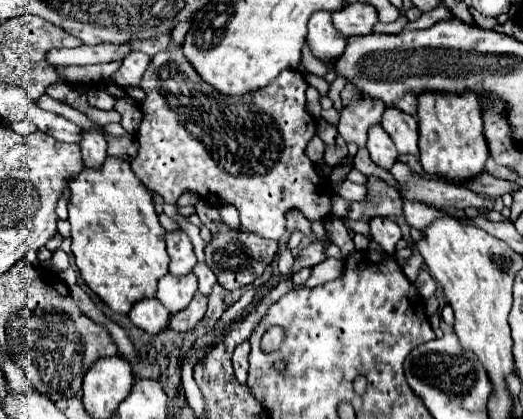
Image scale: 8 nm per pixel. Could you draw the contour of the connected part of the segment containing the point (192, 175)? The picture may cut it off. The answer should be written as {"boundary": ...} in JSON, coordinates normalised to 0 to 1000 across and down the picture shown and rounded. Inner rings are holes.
{"boundary":[[[337,117],[337,122],[314,122],[314,126],[302,126],[291,136],[272,193],[268,193],[268,208],[275,212],[275,222],[287,222],[294,217],[298,227],[279,227],[279,241],[268,241],[268,265],[272,265],[272,294],[268,294],[268,308],[260,317],[260,337],[264,337],[264,375],[252,384],[252,403],[256,413],[264,418],[264,427],[291,456],[302,456],[317,484],[329,484],[337,489],[337,480],[344,475],[348,461],[356,456],[367,456],[375,461],[379,470],[386,470],[394,484],[402,489],[447,489],[459,508],[459,532],[463,532],[463,547],[470,551],[489,551],[497,566],[509,566],[509,570],[535,570],[543,561],[543,523],[547,523],[547,508],[554,499],[570,499],[577,504],[577,513],[589,523],[589,527],[620,527],[631,508],[635,508],[635,465],[623,465],[623,427],[604,408],[604,399],[597,394],[597,384],[585,375],[581,356],[589,346],[589,337],[604,322],[604,289],[597,284],[597,274],[585,265],[585,232],[581,232],[581,217],[589,208],[581,179],[574,169],[539,169],[512,208],[505,208],[501,217],[489,217],[482,227],[467,227],[467,232],[428,232],[424,222],[417,222],[413,212],[405,212],[402,203],[394,203],[379,174],[367,165],[367,155],[359,150],[359,141],[348,131],[348,117]]]}

